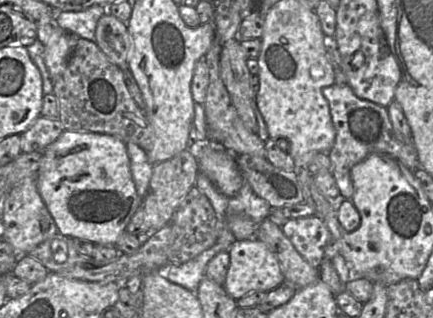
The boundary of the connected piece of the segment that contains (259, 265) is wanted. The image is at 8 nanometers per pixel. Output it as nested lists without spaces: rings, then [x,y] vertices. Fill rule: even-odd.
[[[236,240],[229,248],[225,291],[235,300],[252,292],[269,292],[284,283],[275,254],[260,240]]]

